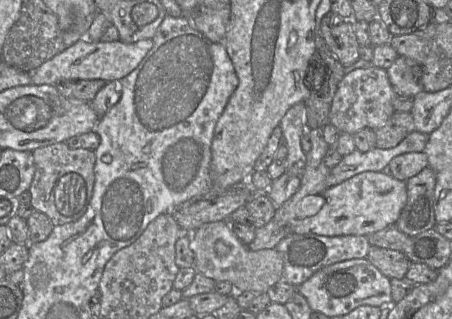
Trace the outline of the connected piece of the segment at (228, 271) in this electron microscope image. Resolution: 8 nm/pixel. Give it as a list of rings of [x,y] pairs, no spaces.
[[[230,222],[205,223],[191,233],[190,248],[195,254],[194,267],[197,272],[214,281],[228,281],[236,291],[266,293],[282,279],[283,258],[275,249],[250,250],[234,234]]]

